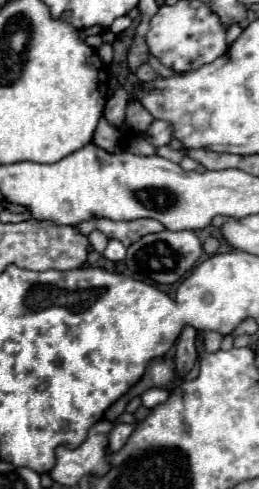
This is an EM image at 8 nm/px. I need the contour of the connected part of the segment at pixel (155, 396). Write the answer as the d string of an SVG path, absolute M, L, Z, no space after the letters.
M148 389L146 393L142 393L142 405L152 409L154 405L160 405L162 401L166 401L168 393L164 389Z

